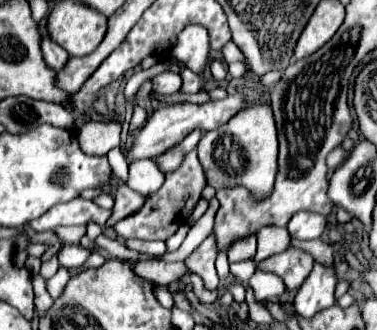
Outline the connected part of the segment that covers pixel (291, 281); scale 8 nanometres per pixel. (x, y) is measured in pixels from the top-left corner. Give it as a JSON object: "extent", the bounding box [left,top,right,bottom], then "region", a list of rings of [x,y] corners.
{"extent":[257,247,315,291],"region":[[[289,247],[287,251],[283,251],[279,255],[273,255],[273,257],[265,259],[265,261],[257,263],[257,269],[265,269],[265,271],[277,273],[285,281],[287,291],[291,291],[291,289],[297,289],[297,287],[303,285],[303,281],[311,273],[313,265],[315,265],[313,255],[309,255],[303,249]]]}

